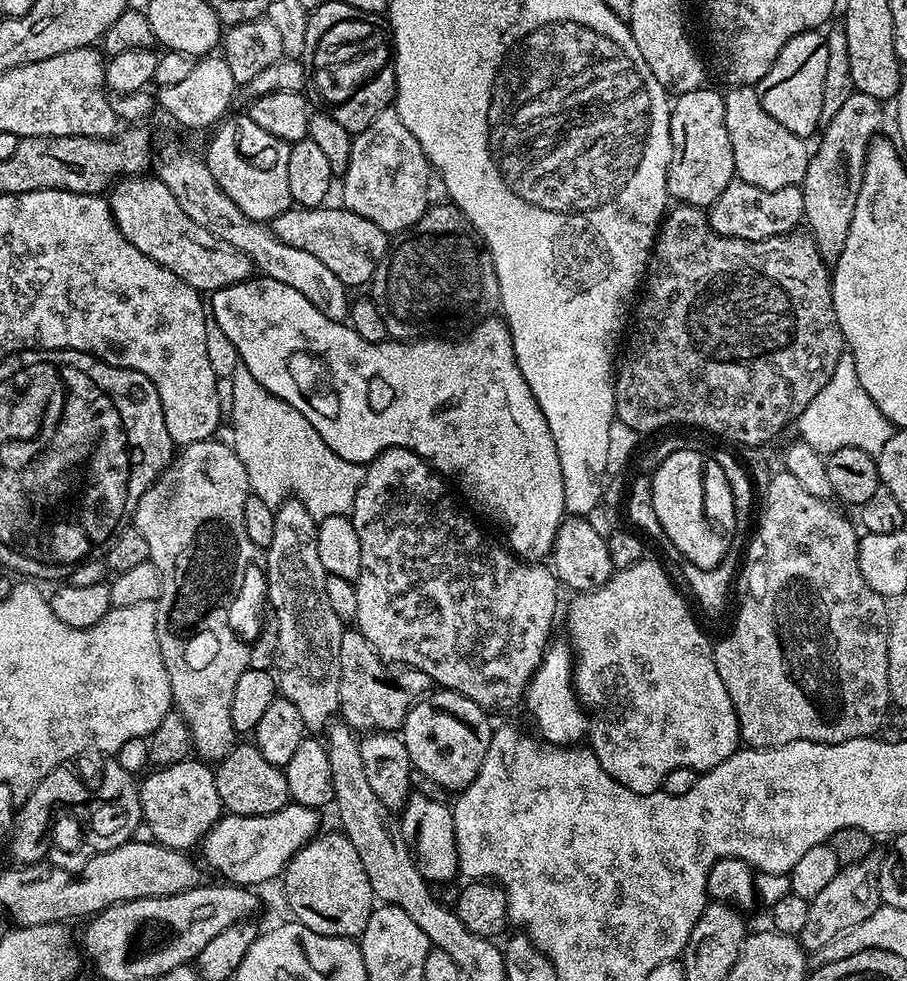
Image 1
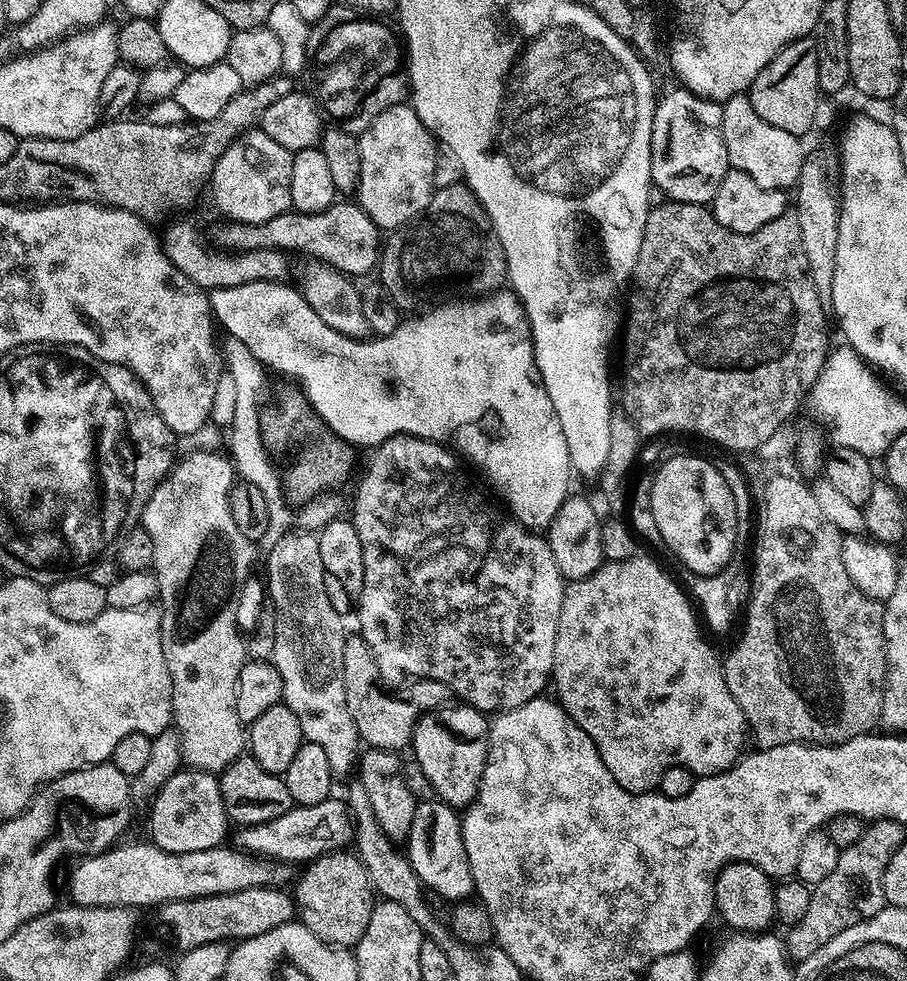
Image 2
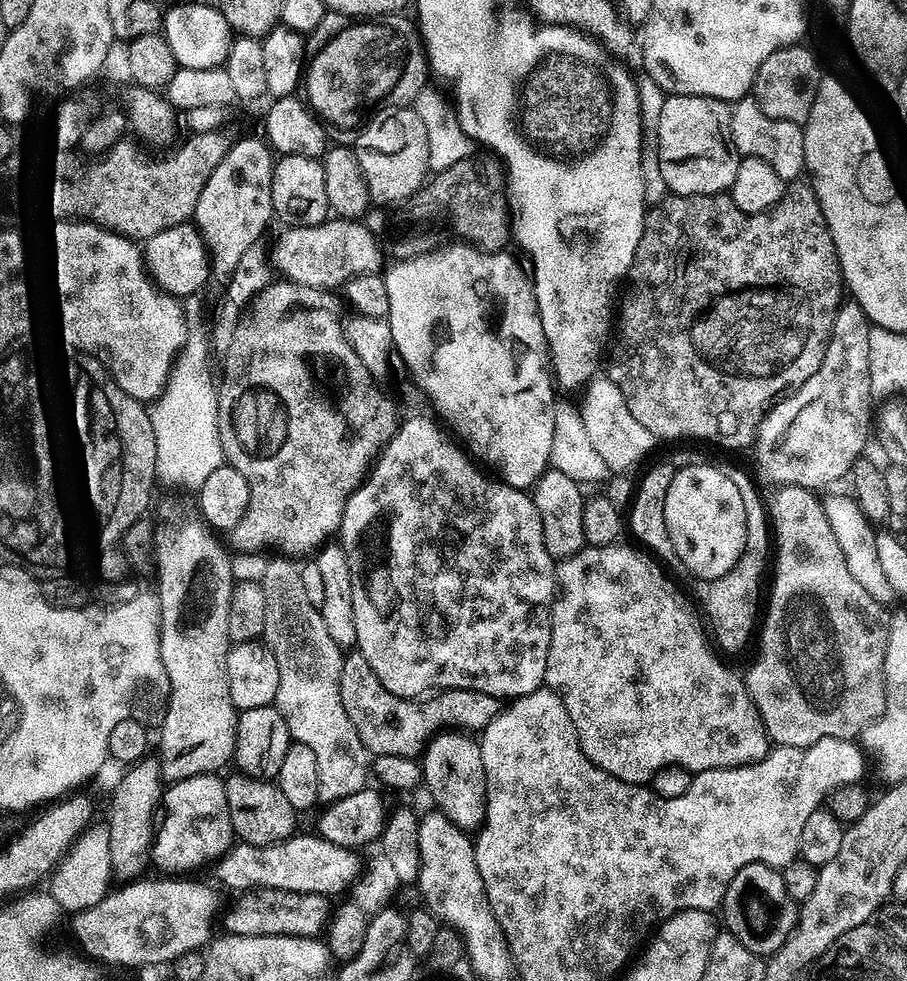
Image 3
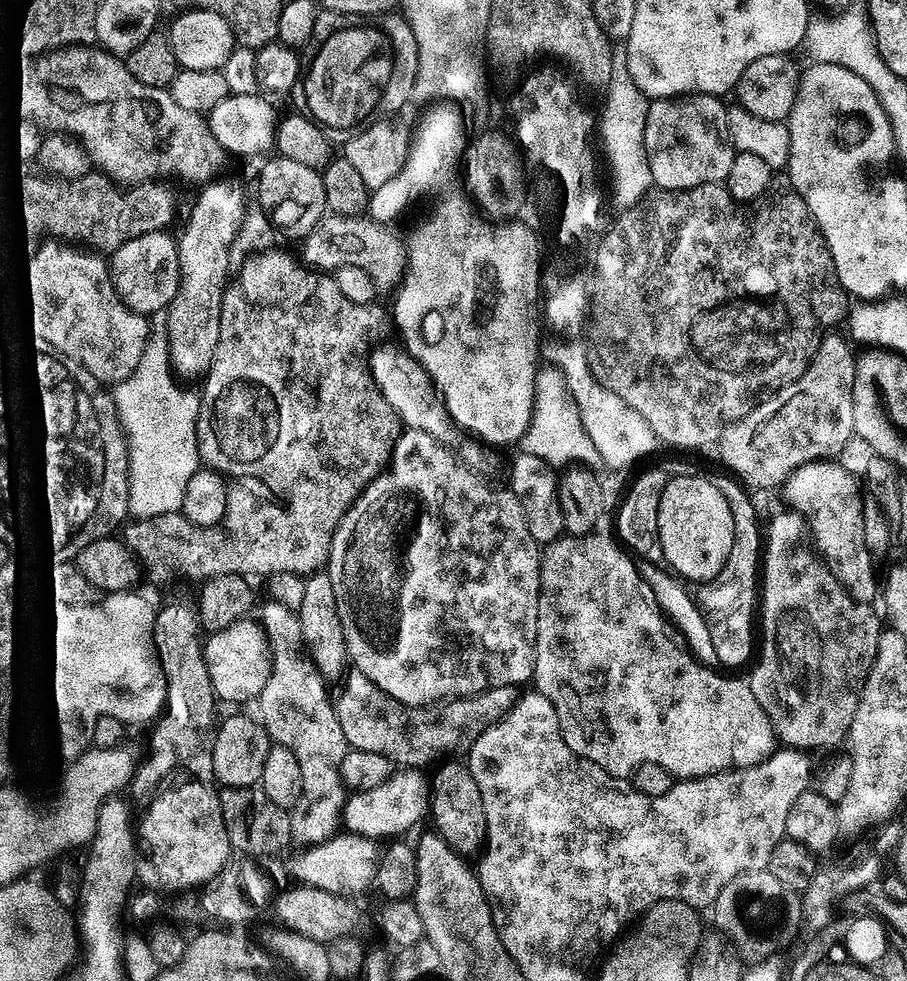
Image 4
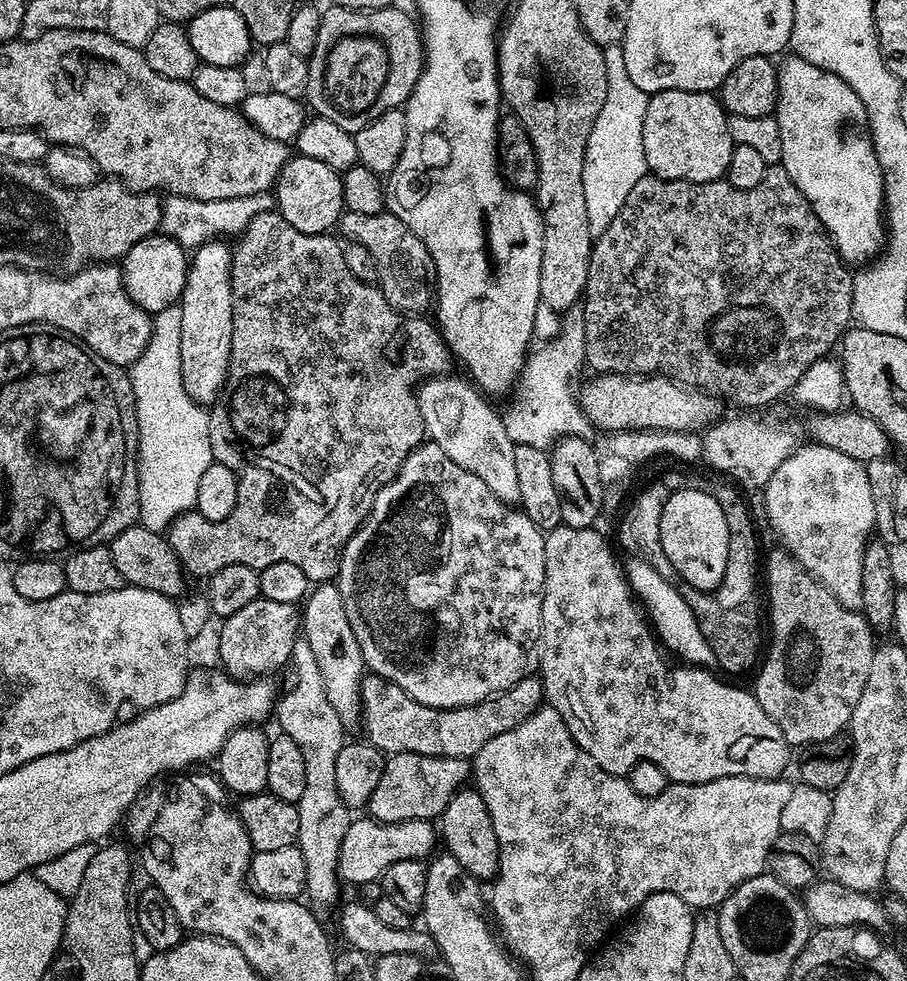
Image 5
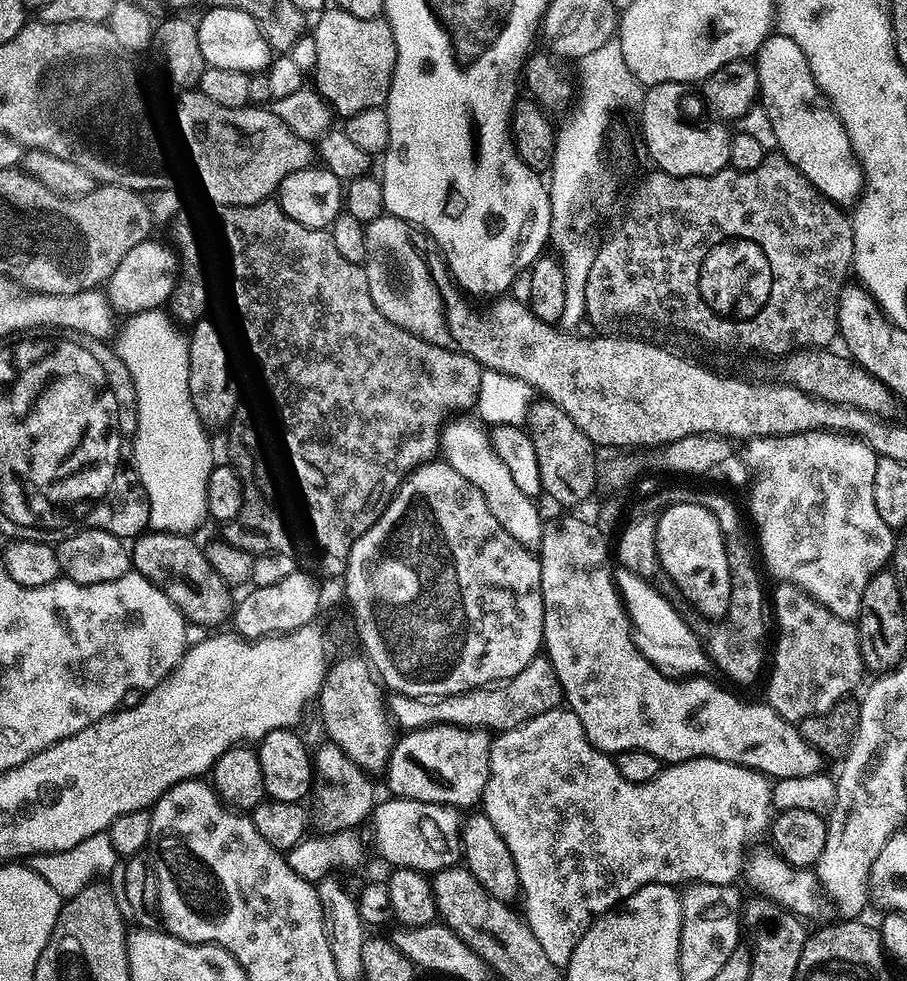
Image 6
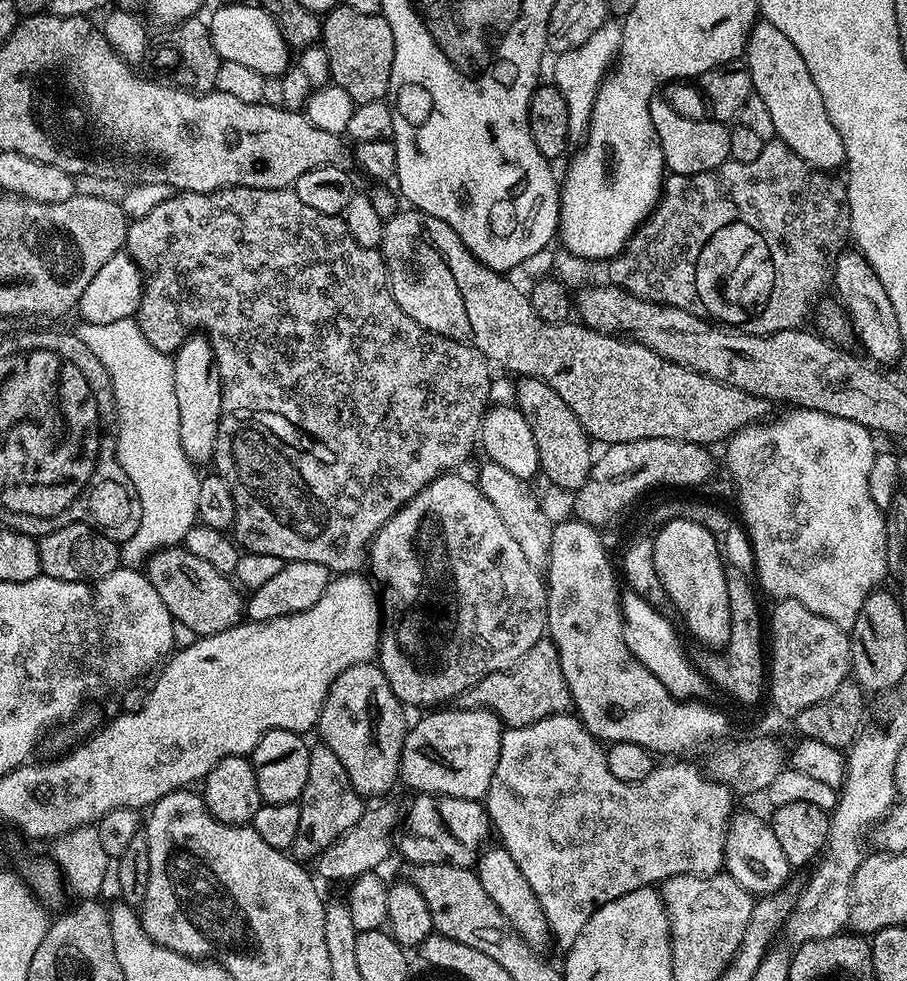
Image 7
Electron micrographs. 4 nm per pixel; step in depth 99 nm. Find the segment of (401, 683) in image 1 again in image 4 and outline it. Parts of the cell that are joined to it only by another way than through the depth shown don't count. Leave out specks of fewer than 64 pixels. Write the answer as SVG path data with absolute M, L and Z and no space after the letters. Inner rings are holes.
M352 670L334 703L351 749L382 754L404 770L424 770L427 764L435 765L441 758L471 748L487 728L494 726L510 711L517 699L515 687L488 688L475 696L449 698L427 706L403 704L398 702L398 698L390 698L386 690L374 686L366 674Z

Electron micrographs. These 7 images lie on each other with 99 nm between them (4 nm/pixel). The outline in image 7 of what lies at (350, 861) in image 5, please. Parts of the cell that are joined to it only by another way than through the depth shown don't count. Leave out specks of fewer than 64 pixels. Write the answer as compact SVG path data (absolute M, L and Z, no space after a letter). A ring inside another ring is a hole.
M420 794L415 797L416 801L408 808L408 829L401 831L398 836L398 852L401 852L406 859L409 860L409 865L415 866L418 864L453 864L456 867L464 867L471 869L476 863L476 857L480 855L485 847L488 832L490 836L490 821L488 818L488 809L481 801L478 800L463 800L462 798L450 798L449 796L430 796Z

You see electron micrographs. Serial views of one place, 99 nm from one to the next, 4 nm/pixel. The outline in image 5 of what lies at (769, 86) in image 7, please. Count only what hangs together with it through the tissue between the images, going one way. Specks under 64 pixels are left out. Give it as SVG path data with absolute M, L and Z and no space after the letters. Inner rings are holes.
M792 54L789 57L789 60L779 61L778 64L778 94L780 97L776 100L774 115L778 122L778 130L782 130L780 164L786 170L786 174L790 174L794 186L798 186L798 190L802 190L802 194L812 204L814 214L818 214L818 218L822 222L824 229L832 235L832 240L836 244L836 248L840 251L840 257L852 266L867 265L870 258L875 257L885 243L886 213L884 210L884 171L878 162L878 154L872 145L872 137L866 134L868 126L866 106L862 102L862 98L858 98L858 94L854 92L851 86L844 82L842 78L838 78L838 74L830 74L826 70L822 70L818 66L806 62L801 56Z

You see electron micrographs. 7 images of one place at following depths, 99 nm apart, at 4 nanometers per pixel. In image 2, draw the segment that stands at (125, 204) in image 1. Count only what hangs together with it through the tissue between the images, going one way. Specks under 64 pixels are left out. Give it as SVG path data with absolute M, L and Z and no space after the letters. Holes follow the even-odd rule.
M188 224L170 225L168 233L162 236L162 243L164 253L170 258L170 262L174 262L174 266L182 270L186 278L190 278L197 286L205 290L242 286L256 279L273 282L281 279L280 258L282 256L279 251L237 252L235 254L212 252L203 246L195 230Z

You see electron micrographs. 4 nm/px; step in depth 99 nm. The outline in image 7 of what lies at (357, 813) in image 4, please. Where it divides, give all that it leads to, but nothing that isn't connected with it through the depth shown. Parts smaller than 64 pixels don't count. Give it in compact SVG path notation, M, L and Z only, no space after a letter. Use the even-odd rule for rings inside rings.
M448 706L432 711L436 712L422 717L417 724L413 723L405 735L400 755L399 783L413 788L416 794L483 801L490 790L490 778L494 778L494 766L498 766L498 754L504 737L500 719L486 708Z

